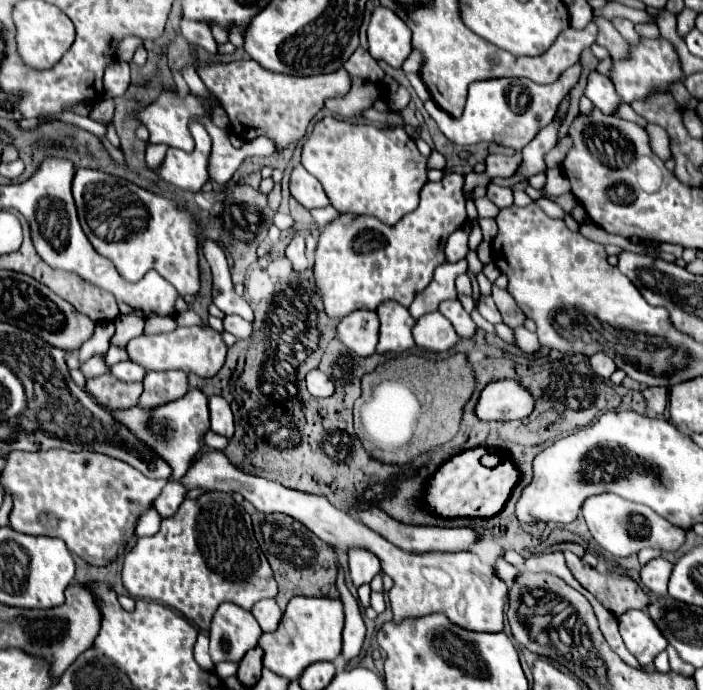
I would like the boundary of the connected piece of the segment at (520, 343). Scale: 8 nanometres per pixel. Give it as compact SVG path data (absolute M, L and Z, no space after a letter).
M524 326L512 329L517 346L526 354L533 355L541 349L536 333L530 332Z

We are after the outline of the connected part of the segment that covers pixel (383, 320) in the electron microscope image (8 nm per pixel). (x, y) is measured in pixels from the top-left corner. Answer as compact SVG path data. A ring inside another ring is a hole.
M384 301L378 309L378 319L380 319L380 341L376 347L378 355L384 353L404 353L414 347L412 339L412 327L414 319L396 301Z

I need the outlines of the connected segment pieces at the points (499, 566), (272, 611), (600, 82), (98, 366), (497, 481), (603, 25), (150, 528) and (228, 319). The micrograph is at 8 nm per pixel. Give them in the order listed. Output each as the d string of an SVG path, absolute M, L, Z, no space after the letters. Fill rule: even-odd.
M496 559L494 567L496 567L496 575L498 575L500 579L504 579L504 581L514 581L514 579L518 577L518 573L520 573L514 565L510 565L510 563L504 561L504 559Z
M262 599L252 607L252 615L256 617L258 625L262 627L262 631L276 631L280 619L282 619L282 611L276 605L274 599Z
M590 71L588 75L588 83L586 83L586 89L584 89L584 95L602 111L602 113L616 113L616 107L620 103L614 87L612 87L612 81L598 73L598 71Z
M96 355L96 357L88 359L88 361L80 367L80 371L84 373L86 379L92 379L92 377L100 377L100 375L104 375L104 373L108 371L108 367L104 365L104 357L102 357L102 355Z
M476 447L470 451L464 451L460 455L454 455L450 461L446 461L430 481L424 485L424 495L420 499L420 505L428 511L432 511L436 517L444 519L456 519L456 517L492 517L496 515L504 503L510 497L512 487L518 483L518 469L510 459L500 461L496 467L488 469L480 463L480 457L490 453L492 449Z
M594 15L592 21L598 27L598 37L596 43L606 47L610 51L612 57L624 57L628 53L628 43L624 41L624 37L614 29L614 25L610 23L610 19L604 19L600 15Z
M154 507L150 508L150 511L146 511L142 517L140 517L140 521L138 521L138 525L136 525L136 531L134 531L134 535L136 537L146 537L146 535L154 535L156 531L158 531L158 527L160 527L160 517L158 517L158 513L154 511Z
M226 315L224 317L224 329L232 335L236 335L238 339L248 339L252 335L252 323L244 321L242 317L236 315Z

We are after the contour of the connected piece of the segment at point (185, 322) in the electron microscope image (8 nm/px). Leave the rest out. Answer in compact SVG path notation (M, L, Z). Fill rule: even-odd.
M187 310L187 311L177 313L176 323L178 326L204 325L201 318L192 310Z

